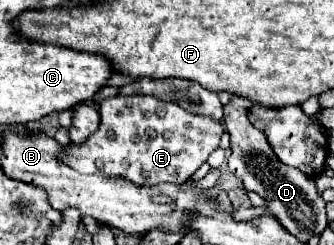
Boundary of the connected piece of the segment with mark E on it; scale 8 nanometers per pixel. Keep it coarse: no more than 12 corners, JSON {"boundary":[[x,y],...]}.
{"boundary":[[151,95],[99,101],[57,159],[137,185],[185,183],[223,123]]}

